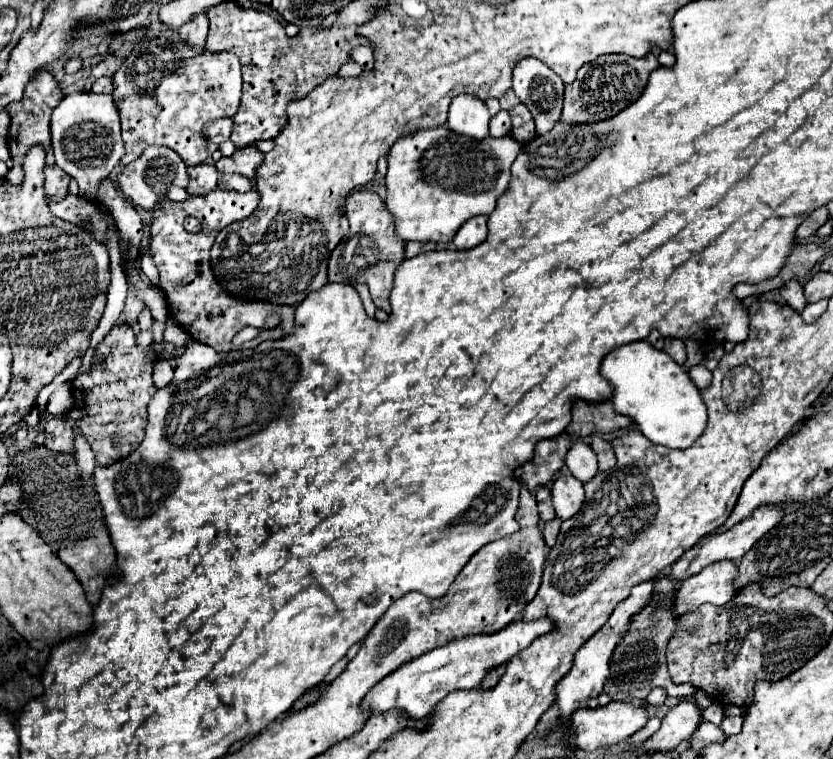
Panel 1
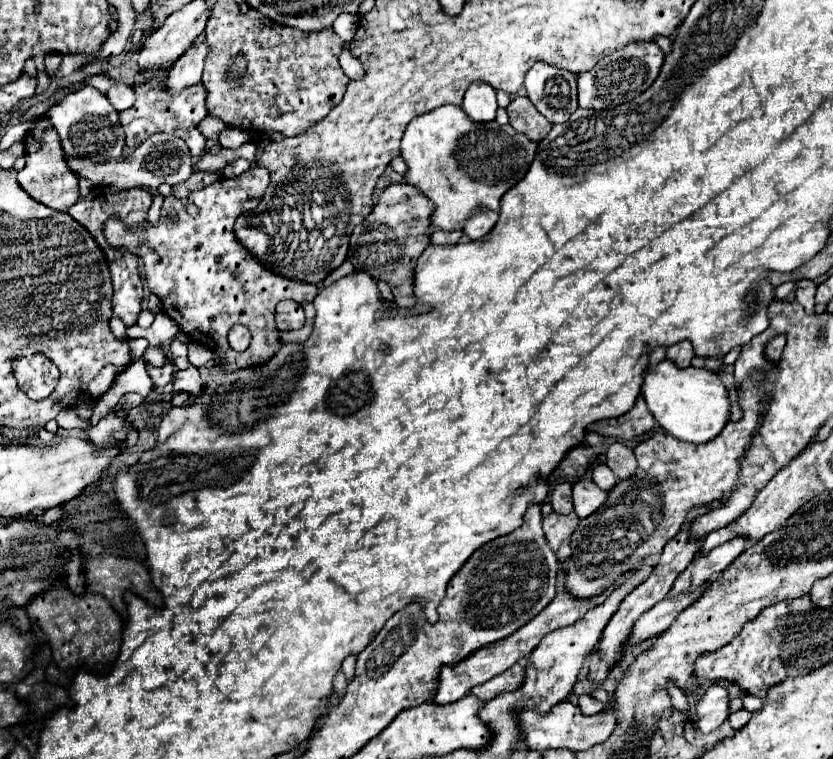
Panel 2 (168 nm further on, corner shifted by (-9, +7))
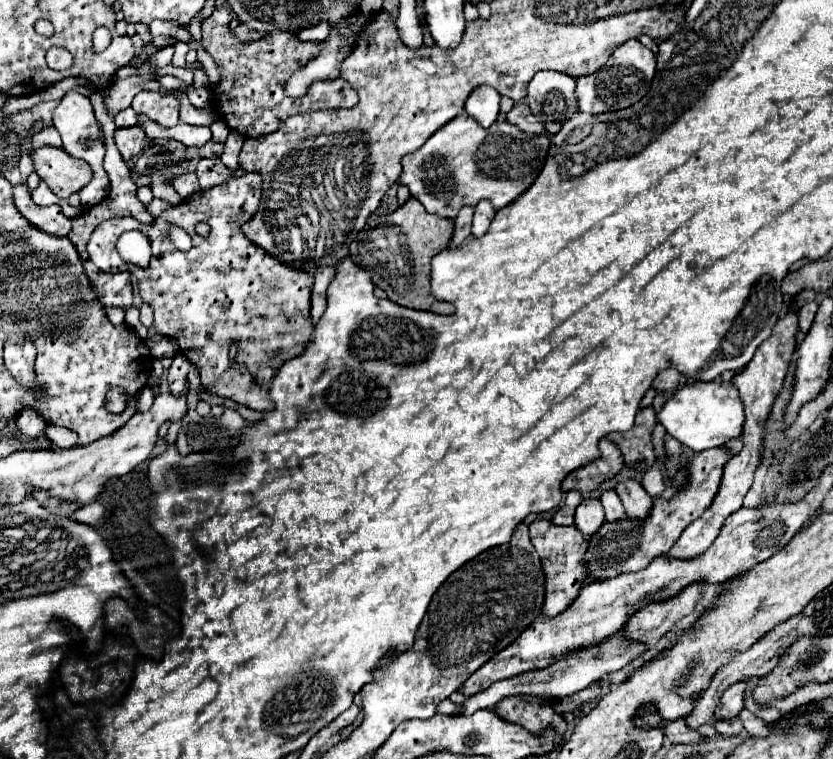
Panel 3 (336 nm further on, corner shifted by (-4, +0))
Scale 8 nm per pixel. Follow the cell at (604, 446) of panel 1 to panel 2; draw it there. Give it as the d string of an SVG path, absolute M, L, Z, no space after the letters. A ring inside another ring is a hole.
M613 442L609 448L607 448L607 466L615 472L617 478L629 478L635 474L635 456L633 456L633 450L627 448L623 442Z

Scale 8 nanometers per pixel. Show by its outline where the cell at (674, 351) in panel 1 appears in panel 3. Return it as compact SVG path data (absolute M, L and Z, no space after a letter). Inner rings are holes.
M666 369L666 371L662 371L662 373L654 379L652 387L654 387L656 391L676 391L678 383L680 383L680 373L674 371L674 369Z

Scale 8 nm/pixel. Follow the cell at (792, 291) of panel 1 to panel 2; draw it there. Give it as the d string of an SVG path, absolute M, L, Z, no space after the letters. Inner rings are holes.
M799 280L795 290L795 300L803 306L807 314L814 313L815 307L815 282L813 280Z

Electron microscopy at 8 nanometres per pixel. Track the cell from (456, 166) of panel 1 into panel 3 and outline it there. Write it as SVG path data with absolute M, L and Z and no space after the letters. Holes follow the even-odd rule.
M462 113L454 117L450 123L446 123L442 129L438 129L418 151L402 157L404 171L400 175L400 183L408 187L414 199L420 199L426 211L448 217L448 219L454 219L464 205L474 207L482 199L488 199L494 203L496 209L502 209L510 205L512 201L516 201L534 183L534 179L544 167L548 149L550 149L548 133L530 135L530 133L520 131L516 125L508 121L496 121L484 129L468 113Z

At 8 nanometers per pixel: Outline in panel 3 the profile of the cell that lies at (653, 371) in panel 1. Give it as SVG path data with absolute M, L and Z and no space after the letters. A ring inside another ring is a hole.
M694 383L678 389L674 397L664 403L662 411L658 413L658 421L666 427L672 437L676 437L680 443L688 445L692 451L698 453L714 447L724 447L730 439L742 435L744 405L734 383Z

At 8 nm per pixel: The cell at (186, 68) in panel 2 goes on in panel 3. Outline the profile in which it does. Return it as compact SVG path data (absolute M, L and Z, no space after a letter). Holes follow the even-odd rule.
M140 91L132 101L132 109L136 113L146 113L152 121L160 123L162 127L178 125L180 101L174 93L162 95L162 93L144 93L144 91Z

